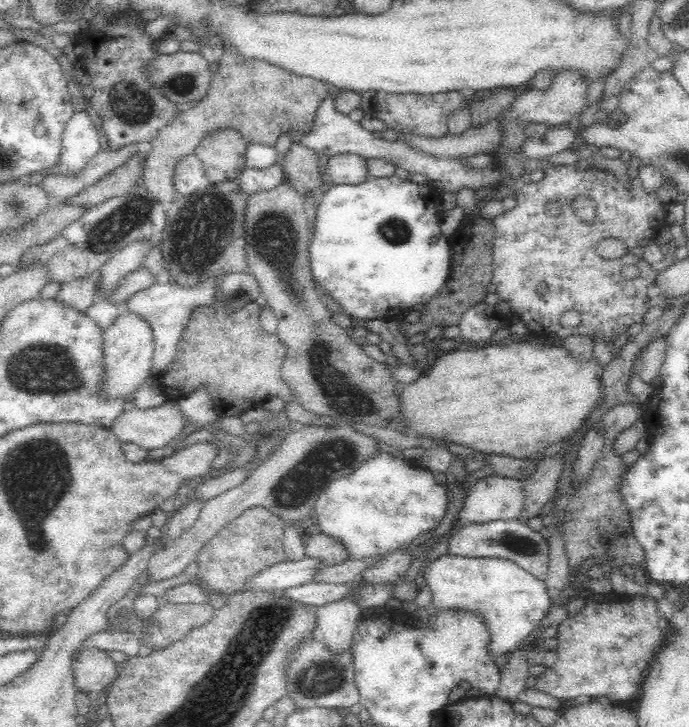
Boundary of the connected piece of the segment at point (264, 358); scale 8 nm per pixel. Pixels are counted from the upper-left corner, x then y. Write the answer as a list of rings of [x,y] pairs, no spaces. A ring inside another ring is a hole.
[[[262,301],[254,302],[236,314],[221,311],[192,314],[177,342],[176,360],[159,381],[162,387],[182,390],[185,395],[205,390],[220,417],[240,416],[272,396],[286,403],[295,401],[294,391],[281,373],[286,358],[285,344],[276,333],[264,331],[259,317],[262,304]]]

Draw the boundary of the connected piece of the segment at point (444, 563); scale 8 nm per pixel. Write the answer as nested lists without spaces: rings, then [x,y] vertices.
[[[440,556],[426,570],[424,575],[428,586],[433,593],[434,608],[444,607],[464,607],[471,610],[482,610],[488,613],[488,621],[494,640],[492,640],[492,651],[496,654],[506,653],[514,650],[518,644],[524,643],[526,637],[533,637],[538,633],[538,625],[542,619],[552,610],[555,605],[553,595],[548,589],[546,579],[537,578],[532,572],[515,564],[512,560],[506,558],[472,558],[468,556]]]

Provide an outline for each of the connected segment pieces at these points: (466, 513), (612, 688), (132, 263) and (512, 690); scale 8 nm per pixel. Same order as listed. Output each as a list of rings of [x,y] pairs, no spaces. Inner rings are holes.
[[[490,475],[482,478],[472,486],[470,496],[466,500],[466,508],[462,510],[462,520],[458,522],[459,528],[462,523],[468,521],[488,522],[498,519],[516,519],[521,511],[521,494],[519,486],[521,481],[514,478],[502,478],[501,476]]]
[[[634,598],[632,602],[590,600],[574,616],[558,625],[559,631],[555,636],[558,640],[556,663],[536,677],[533,688],[560,700],[576,696],[607,696],[610,700],[628,700],[638,692],[638,686],[644,678],[644,670],[648,668],[650,658],[669,633],[670,626],[672,625],[668,619],[658,611],[657,602],[653,598]]]
[[[146,242],[146,244],[124,246],[122,252],[114,254],[100,268],[100,271],[104,273],[104,286],[100,290],[102,298],[105,298],[105,290],[110,285],[115,285],[127,272],[139,268],[140,257],[148,245],[149,243]]]
[[[525,644],[524,649],[520,651],[516,651],[512,653],[509,659],[508,664],[506,664],[506,671],[503,671],[501,674],[501,680],[499,685],[493,690],[491,696],[497,698],[498,700],[503,700],[504,702],[513,703],[514,701],[518,701],[518,694],[526,689],[525,681],[528,676],[528,664],[525,654],[525,648],[527,644]]]

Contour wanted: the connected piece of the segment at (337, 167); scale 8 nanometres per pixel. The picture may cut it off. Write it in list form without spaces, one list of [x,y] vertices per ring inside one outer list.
[[[356,153],[335,154],[328,160],[328,174],[334,184],[361,184],[370,178],[367,158]]]

